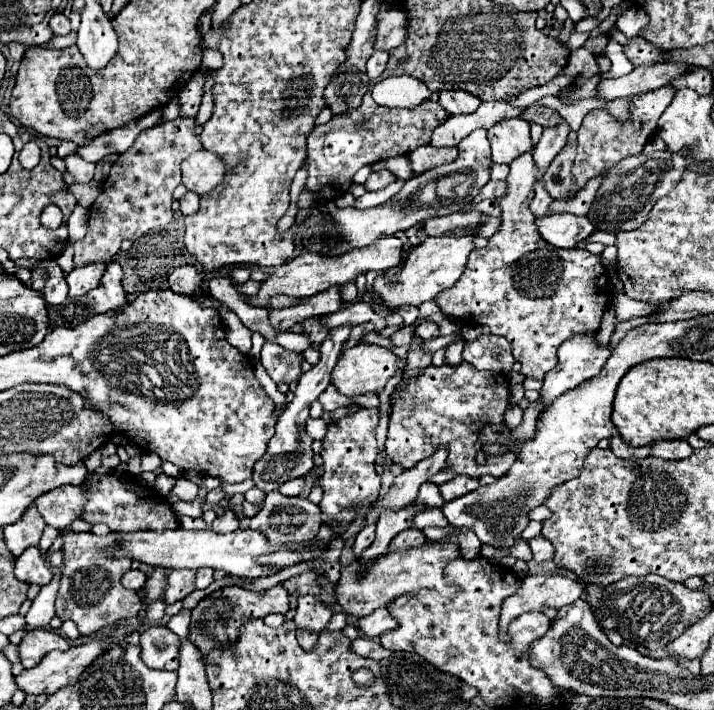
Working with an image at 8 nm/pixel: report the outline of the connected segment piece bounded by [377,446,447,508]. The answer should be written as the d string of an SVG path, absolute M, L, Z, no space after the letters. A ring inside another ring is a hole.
M439 446L429 458L417 462L413 468L405 470L401 476L395 478L393 486L389 488L387 496L377 502L377 506L407 506L415 502L417 490L423 482L427 482L433 474L437 474L447 464L447 448Z

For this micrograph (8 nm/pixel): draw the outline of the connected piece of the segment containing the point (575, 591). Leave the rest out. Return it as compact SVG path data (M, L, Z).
M559 572L549 574L527 574L521 588L503 602L501 608L501 640L507 640L507 626L513 618L527 610L541 610L543 606L561 608L575 602L585 590L583 578L571 578Z

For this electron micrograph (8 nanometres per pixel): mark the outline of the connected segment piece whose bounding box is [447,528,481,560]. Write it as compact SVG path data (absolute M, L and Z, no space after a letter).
M457 528L449 538L449 542L461 542L461 548L465 550L465 558L473 560L479 556L479 550L481 550L481 542L477 538L477 534L469 528Z

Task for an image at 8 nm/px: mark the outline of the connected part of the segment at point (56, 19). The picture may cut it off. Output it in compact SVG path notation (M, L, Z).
M55 14L53 18L51 18L51 22L49 22L49 28L53 30L53 34L55 36L65 36L65 34L69 34L71 32L71 26L69 26L69 18L65 16L65 14Z

